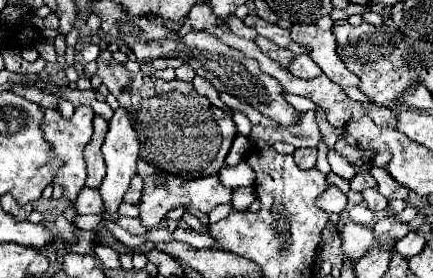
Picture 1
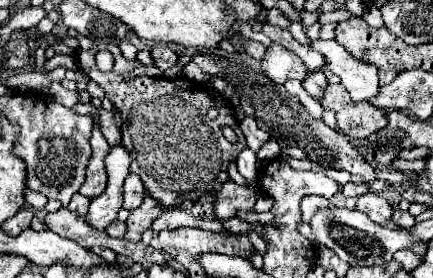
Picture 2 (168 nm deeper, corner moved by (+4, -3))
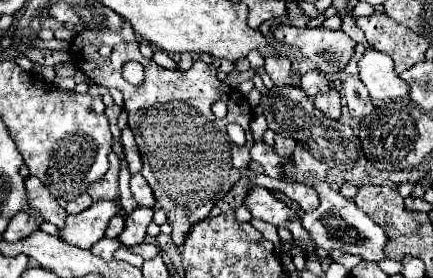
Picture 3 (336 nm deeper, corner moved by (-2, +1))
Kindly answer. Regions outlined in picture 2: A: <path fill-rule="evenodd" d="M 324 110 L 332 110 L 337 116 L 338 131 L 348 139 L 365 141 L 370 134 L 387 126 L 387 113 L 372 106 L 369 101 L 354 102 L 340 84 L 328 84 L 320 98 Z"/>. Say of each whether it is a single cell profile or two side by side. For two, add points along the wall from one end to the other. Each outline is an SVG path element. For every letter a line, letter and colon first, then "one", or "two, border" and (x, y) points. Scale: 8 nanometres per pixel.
A: one

